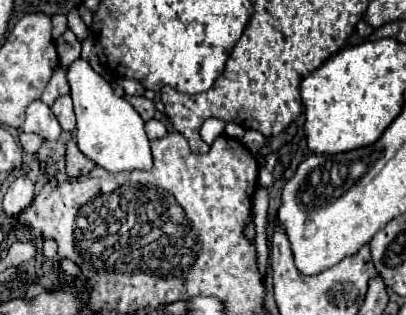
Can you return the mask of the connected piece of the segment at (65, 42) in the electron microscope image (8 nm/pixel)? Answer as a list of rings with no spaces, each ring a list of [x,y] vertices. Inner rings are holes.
[[[70,28],[56,40],[56,50],[58,50],[62,68],[68,68],[70,62],[74,62],[80,56],[80,42]]]

